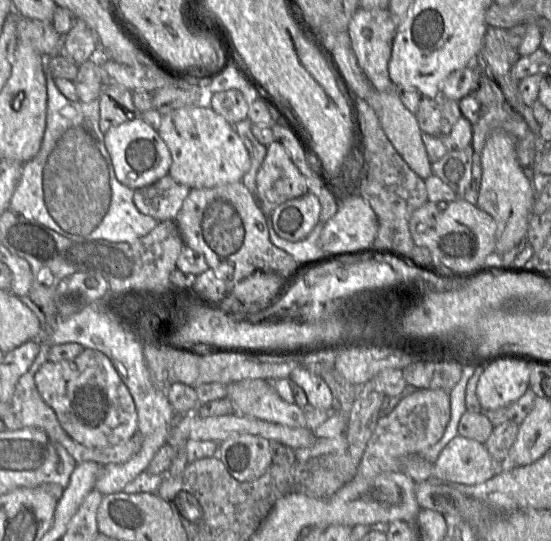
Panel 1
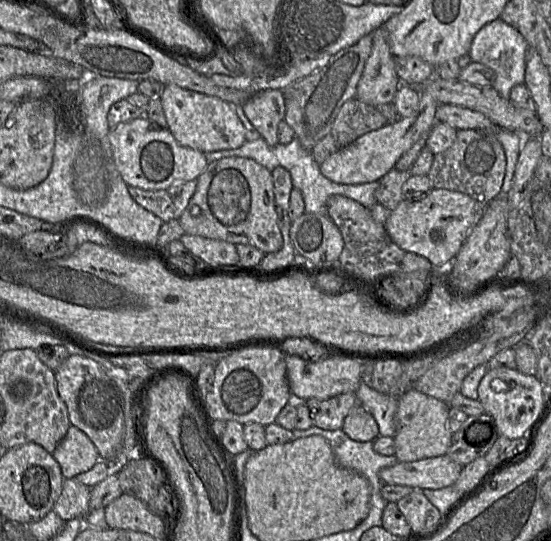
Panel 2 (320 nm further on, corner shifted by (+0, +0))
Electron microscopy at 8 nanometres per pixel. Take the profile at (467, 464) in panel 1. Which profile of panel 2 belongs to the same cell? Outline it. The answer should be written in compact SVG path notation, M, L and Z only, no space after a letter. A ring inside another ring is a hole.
M442 455L414 462L398 462L382 469L379 476L383 485L404 485L422 490L441 489L454 485L462 468L448 455Z

